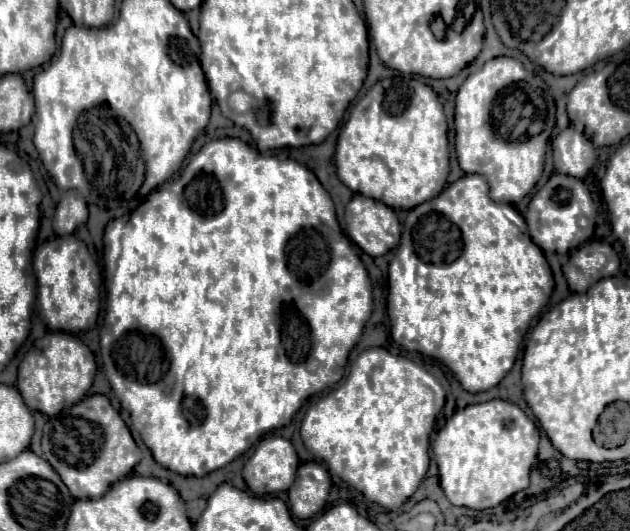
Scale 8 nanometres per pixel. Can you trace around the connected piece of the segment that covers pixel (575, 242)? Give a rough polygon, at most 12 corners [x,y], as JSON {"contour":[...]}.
{"contour":[[558,172],[532,196],[528,234],[566,252],[594,232],[584,182]]}

